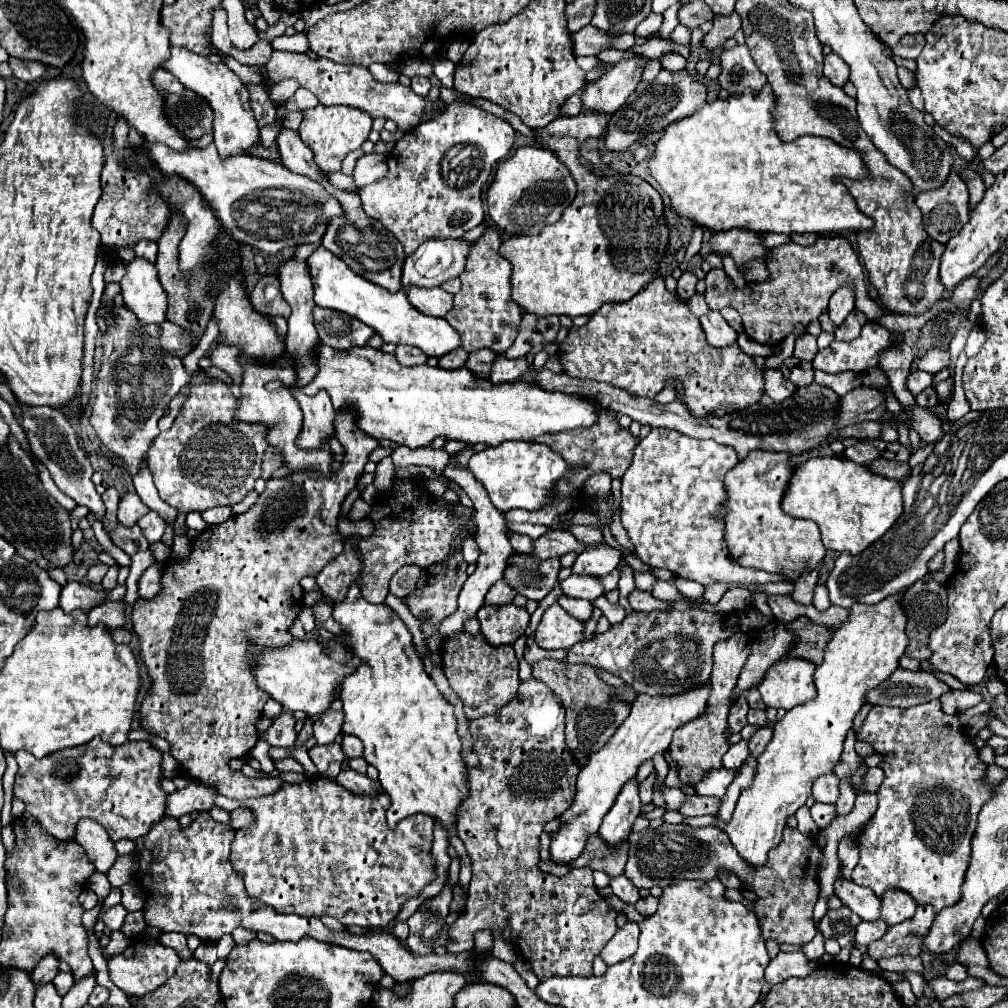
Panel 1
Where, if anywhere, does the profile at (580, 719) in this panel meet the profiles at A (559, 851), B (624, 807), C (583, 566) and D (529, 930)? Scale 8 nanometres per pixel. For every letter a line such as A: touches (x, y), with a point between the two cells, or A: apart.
A: touches (614, 732)
B: apart
C: apart
D: touches (560, 703)

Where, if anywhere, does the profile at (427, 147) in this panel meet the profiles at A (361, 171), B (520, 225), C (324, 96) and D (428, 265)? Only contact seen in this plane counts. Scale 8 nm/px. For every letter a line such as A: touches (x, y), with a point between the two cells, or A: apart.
A: touches (381, 177)
B: touches (484, 205)
C: touches (412, 128)
D: touches (431, 239)

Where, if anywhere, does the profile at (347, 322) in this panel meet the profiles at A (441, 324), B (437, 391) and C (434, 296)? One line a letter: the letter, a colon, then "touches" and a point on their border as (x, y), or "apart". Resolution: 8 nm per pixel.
A: touches (348, 315)
B: touches (341, 349)
C: apart

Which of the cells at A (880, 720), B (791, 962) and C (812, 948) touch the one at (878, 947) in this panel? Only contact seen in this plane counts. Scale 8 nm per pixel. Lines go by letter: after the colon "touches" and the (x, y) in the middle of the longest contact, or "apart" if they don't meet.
A: touches (928, 906)
B: apart
C: apart

